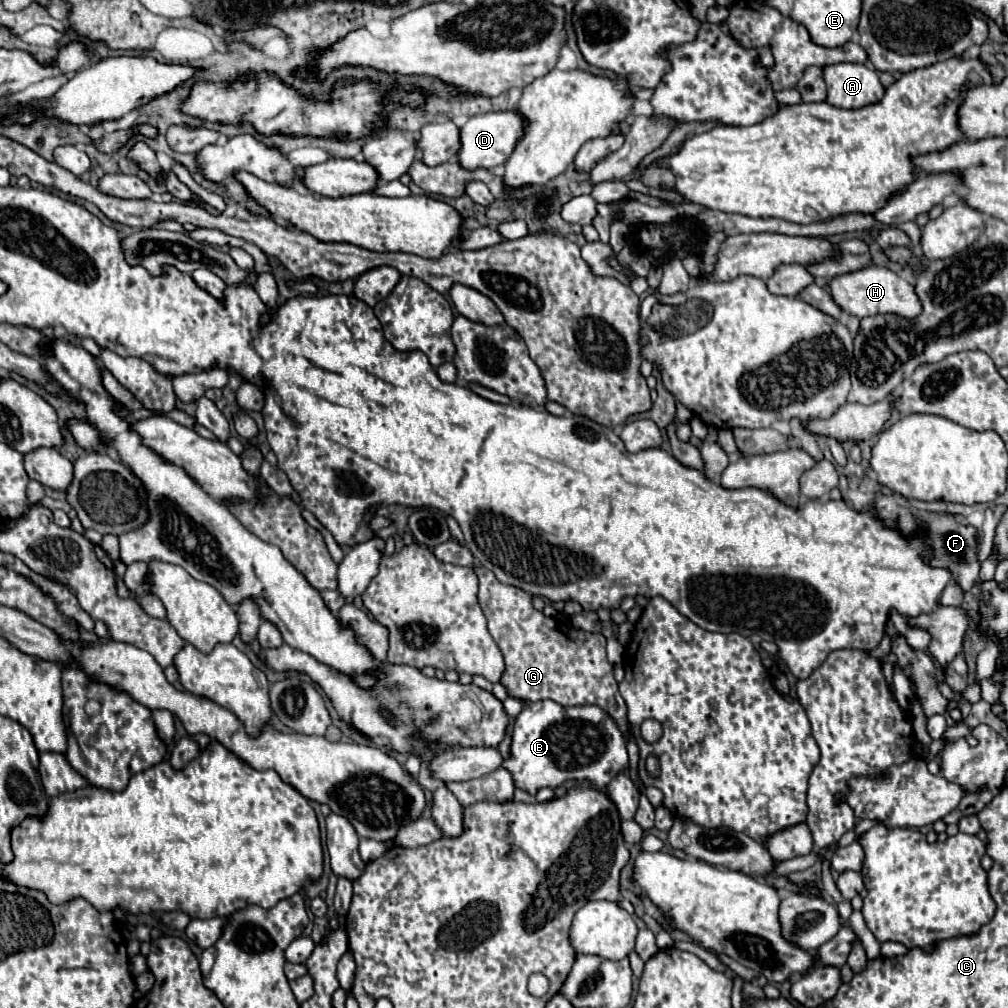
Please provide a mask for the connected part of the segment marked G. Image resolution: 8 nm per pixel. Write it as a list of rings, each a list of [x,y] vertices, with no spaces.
[[[479,563],[473,565],[473,571],[479,579],[479,605],[489,621],[489,633],[497,641],[497,645],[505,657],[505,673],[501,677],[501,683],[509,689],[509,695],[529,701],[529,703],[541,701],[541,699],[551,699],[563,707],[585,705],[585,703],[599,705],[617,721],[617,725],[621,727],[621,731],[627,737],[627,733],[629,733],[627,707],[619,693],[617,681],[613,677],[613,665],[607,661],[605,637],[601,633],[587,633],[583,629],[577,629],[577,627],[571,627],[571,625],[559,623],[559,621],[547,621],[547,617],[533,607],[533,597],[529,593],[525,593],[519,587],[499,583],[495,579],[495,575],[489,569],[481,567]]]

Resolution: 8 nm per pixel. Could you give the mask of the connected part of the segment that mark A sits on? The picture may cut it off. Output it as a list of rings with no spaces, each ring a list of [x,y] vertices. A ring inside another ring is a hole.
[[[837,63],[825,67],[827,101],[843,109],[859,109],[879,101],[885,87],[873,69],[859,63]]]

